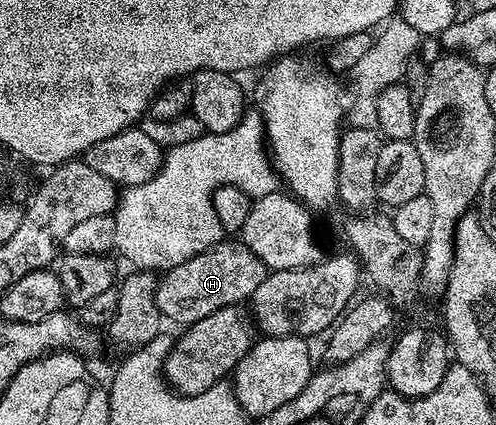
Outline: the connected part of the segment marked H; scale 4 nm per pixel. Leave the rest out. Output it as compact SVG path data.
M224 240L193 256L193 260L177 264L177 268L166 271L156 281L157 308L168 323L176 322L179 328L186 328L221 308L246 303L268 273L267 265L242 241Z

